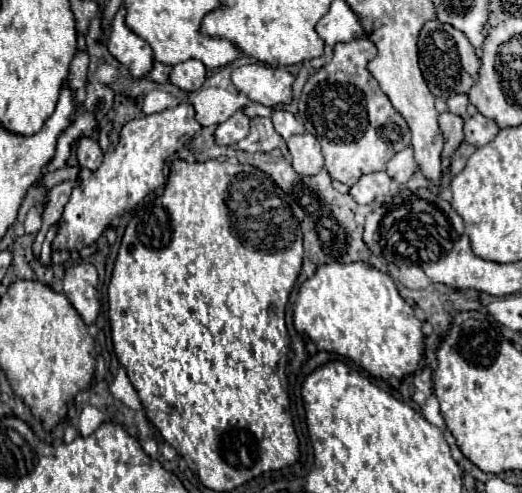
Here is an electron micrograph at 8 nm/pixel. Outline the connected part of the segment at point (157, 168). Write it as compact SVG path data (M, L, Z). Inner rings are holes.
M181 103L161 113L143 115L129 121L121 131L117 149L105 155L103 165L97 171L79 171L83 187L75 189L69 203L65 205L63 217L59 219L59 233L53 241L53 249L81 251L83 247L95 243L115 215L131 211L147 193L159 189L165 183L165 161L173 153L177 153L189 141L189 137L199 131L201 125L195 119L193 105L189 103Z

